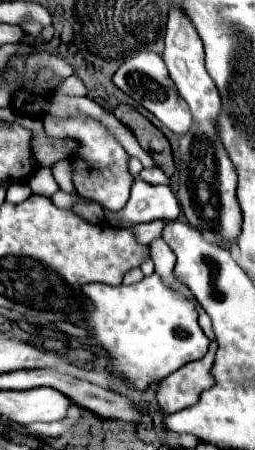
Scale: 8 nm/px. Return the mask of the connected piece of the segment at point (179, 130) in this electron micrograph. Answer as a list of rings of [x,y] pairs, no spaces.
[[[140,52],[132,58],[128,58],[118,72],[114,74],[114,84],[124,90],[128,96],[132,96],[138,104],[148,108],[160,122],[164,122],[171,131],[178,135],[184,135],[190,130],[193,118],[188,104],[178,96],[174,82],[168,76],[168,70],[162,60],[158,60],[158,54],[152,52]]]

